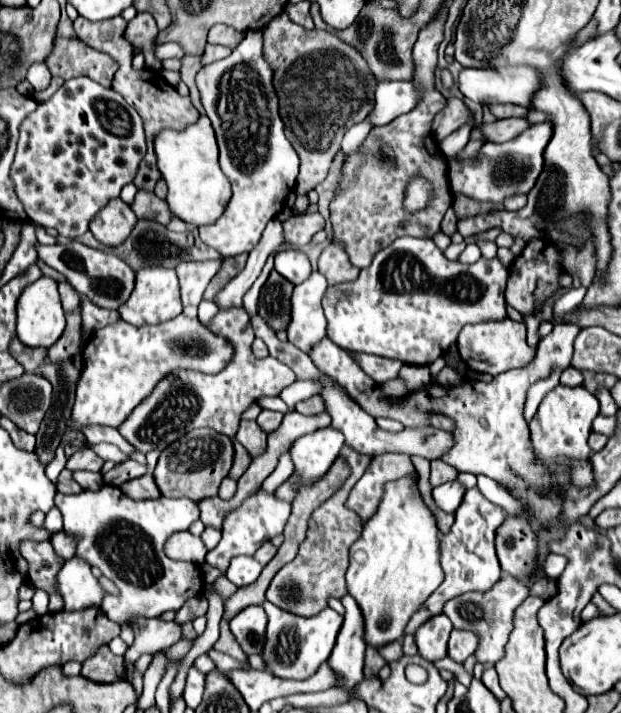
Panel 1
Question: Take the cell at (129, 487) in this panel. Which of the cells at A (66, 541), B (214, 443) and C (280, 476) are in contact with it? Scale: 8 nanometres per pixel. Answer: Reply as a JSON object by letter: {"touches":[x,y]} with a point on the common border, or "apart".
{"A":"apart","B":{"touches":[156,484]},"C":"apart"}

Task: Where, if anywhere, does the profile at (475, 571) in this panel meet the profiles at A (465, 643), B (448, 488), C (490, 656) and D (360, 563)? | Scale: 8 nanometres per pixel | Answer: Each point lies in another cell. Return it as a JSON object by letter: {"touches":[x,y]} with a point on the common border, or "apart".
{"A":"apart","B":{"touches":[461,501]},"C":{"touches":[470,591]},"D":{"touches":[433,591]}}

